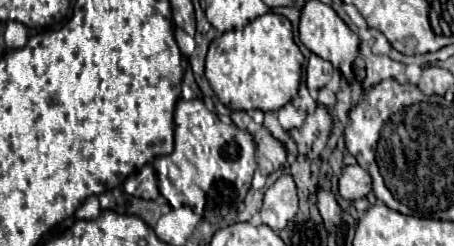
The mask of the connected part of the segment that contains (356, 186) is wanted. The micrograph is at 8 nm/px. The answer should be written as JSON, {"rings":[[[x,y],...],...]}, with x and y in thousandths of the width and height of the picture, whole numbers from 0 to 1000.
{"rings":[[[762,675],[753,724],[744,732],[744,780],[762,813],[802,805],[819,772],[819,724],[797,675]]]}

